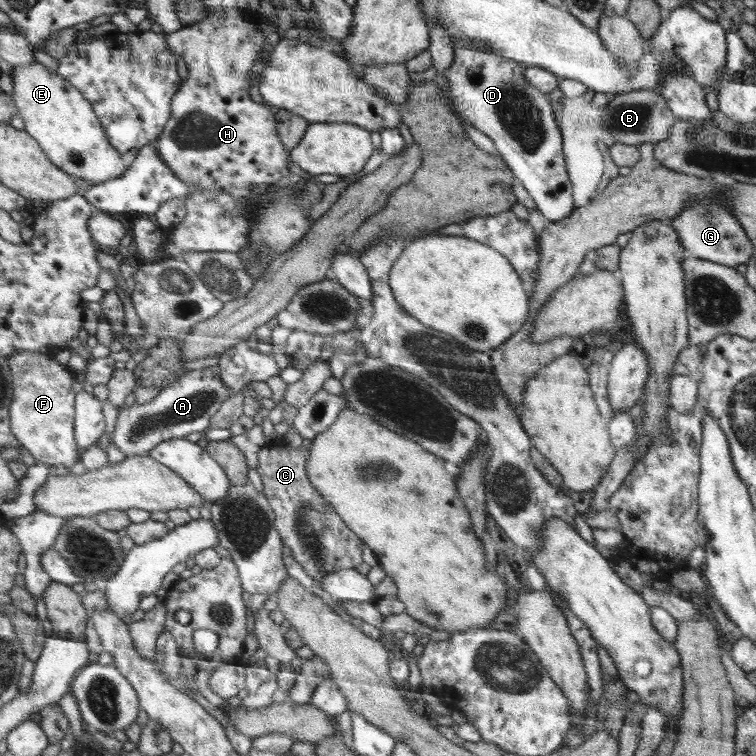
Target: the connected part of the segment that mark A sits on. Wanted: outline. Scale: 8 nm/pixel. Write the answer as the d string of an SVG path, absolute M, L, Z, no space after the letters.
M216 366L186 371L182 378L172 381L168 388L160 391L147 404L137 404L131 398L117 409L117 420L112 443L126 457L148 455L158 444L174 438L183 438L194 432L208 430L210 419L220 409L222 403L234 394L222 384Z

